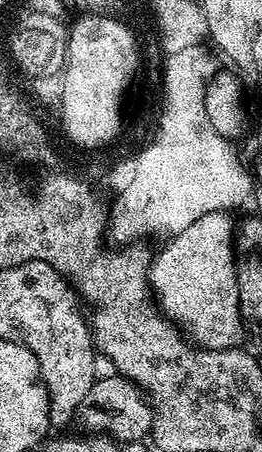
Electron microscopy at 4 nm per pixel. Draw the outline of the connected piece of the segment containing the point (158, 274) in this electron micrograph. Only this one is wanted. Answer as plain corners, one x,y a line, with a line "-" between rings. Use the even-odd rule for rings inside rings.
225,210
203,214
187,230
172,237
149,265
149,286
156,307
199,348
232,348
240,341
243,319
233,260
235,224
228,215

